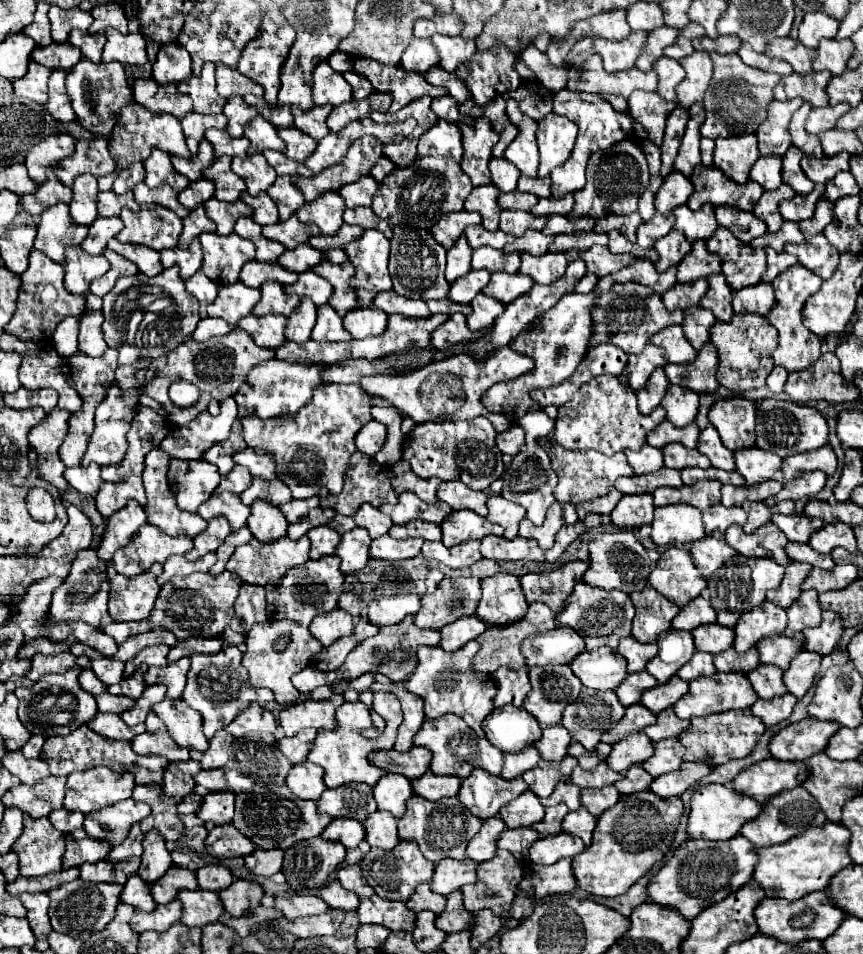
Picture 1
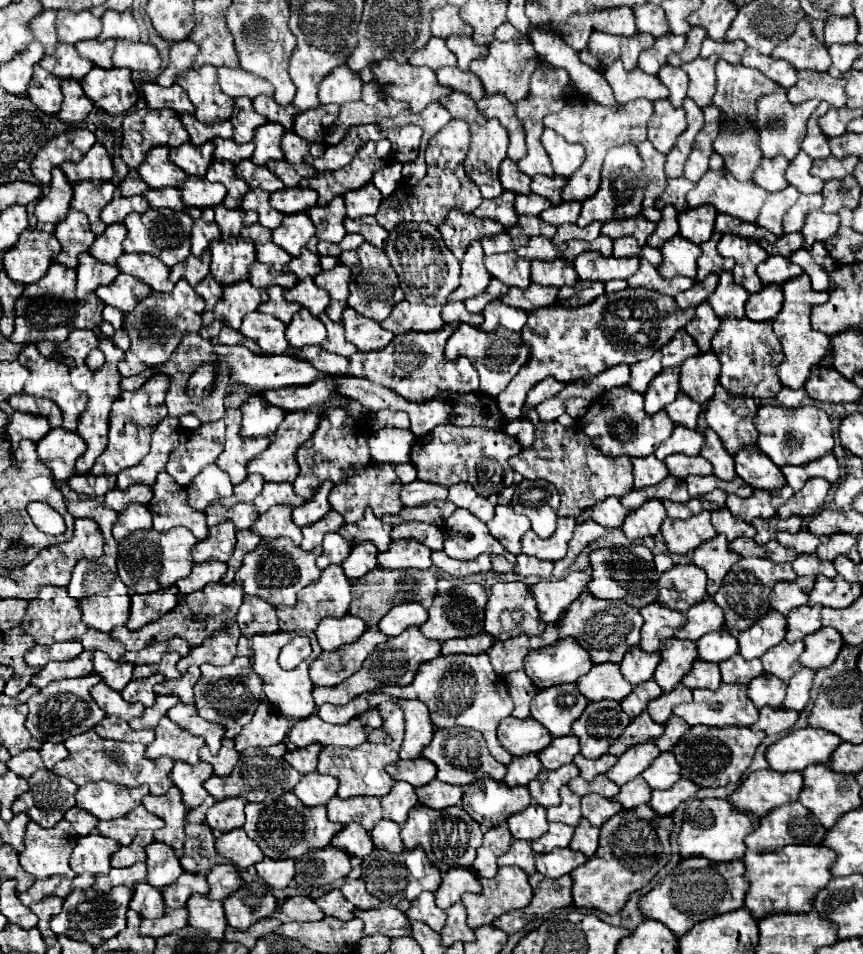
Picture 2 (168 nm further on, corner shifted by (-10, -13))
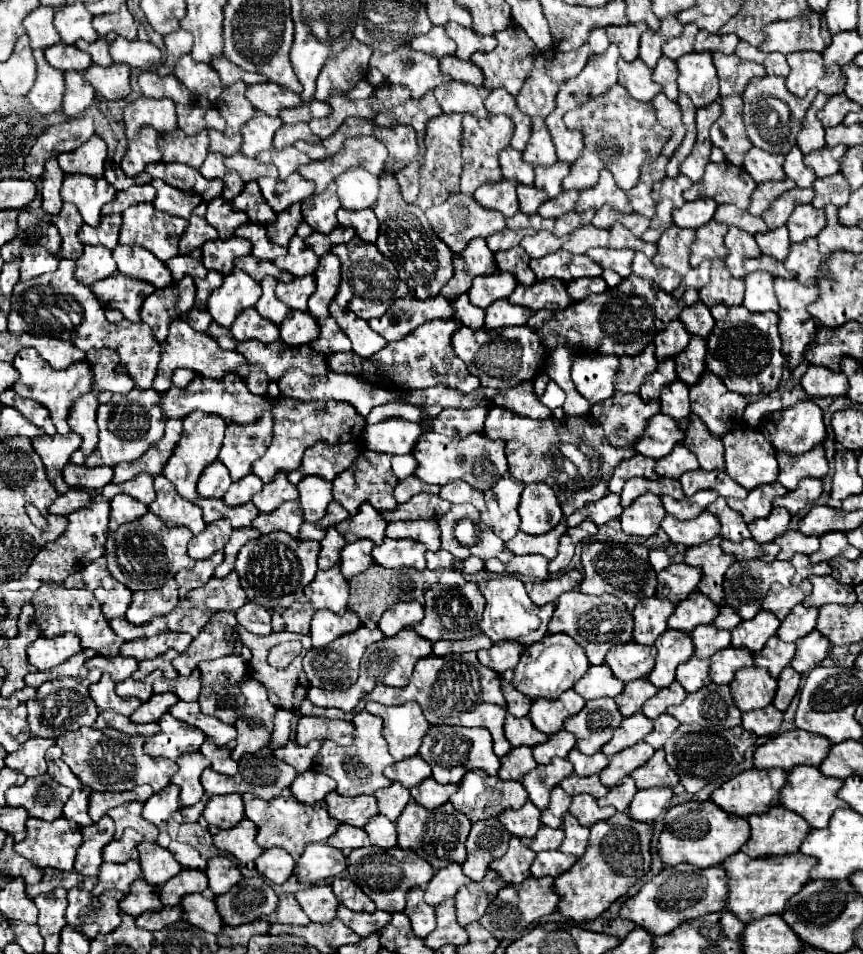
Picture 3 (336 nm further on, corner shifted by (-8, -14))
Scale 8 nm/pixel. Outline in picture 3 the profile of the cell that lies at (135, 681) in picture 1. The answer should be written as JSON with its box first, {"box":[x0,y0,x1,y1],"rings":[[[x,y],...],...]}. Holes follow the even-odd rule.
{"box":[116,680,152,702],"rings":[[[124,680],[124,682],[118,682],[116,684],[116,692],[120,698],[140,698],[142,702],[146,702],[150,696],[152,696],[152,684],[148,682],[136,682],[136,680]],[[146,690],[146,692],[144,692]],[[150,690],[150,692],[148,692]]]}

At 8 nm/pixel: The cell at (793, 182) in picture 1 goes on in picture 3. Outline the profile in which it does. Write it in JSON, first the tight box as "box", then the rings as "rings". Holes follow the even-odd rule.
{"box":[784,146,816,188],"rings":[[[794,146],[788,154],[786,154],[786,162],[784,162],[784,172],[790,180],[796,182],[798,188],[812,188],[816,174],[802,162],[802,152],[798,146]]]}

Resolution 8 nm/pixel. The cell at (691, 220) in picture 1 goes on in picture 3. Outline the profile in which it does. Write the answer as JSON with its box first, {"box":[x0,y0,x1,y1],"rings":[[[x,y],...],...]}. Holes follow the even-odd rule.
{"box":[672,198,716,230],"rings":[[[702,198],[696,202],[686,202],[682,208],[672,212],[674,224],[680,228],[692,228],[698,230],[700,226],[708,224],[716,212],[716,202],[710,202],[710,198]]]}

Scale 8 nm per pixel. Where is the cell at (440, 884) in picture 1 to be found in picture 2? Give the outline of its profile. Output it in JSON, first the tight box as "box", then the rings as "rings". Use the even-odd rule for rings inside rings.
{"box":[436,867,480,909],"rings":[[[454,867],[444,873],[444,879],[438,887],[436,895],[436,905],[440,909],[448,909],[456,901],[460,901],[462,893],[480,893],[480,883],[476,873],[466,867]]]}

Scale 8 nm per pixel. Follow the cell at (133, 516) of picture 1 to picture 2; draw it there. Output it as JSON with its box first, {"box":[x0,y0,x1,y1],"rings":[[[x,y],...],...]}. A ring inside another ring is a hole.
{"box":[112,503,152,541],"rings":[[[130,503],[124,511],[118,513],[118,519],[112,527],[112,535],[116,541],[122,541],[128,533],[136,529],[152,529],[152,513],[146,505]]]}

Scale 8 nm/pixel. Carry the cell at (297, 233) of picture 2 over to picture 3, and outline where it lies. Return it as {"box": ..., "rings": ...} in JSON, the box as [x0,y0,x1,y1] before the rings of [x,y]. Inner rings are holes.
{"box":[268,204,302,246],"rings":[[[292,204],[290,208],[286,208],[284,212],[278,214],[274,224],[268,224],[268,238],[272,242],[276,242],[278,246],[288,246],[290,238],[296,234],[296,228],[302,224],[302,212],[300,212],[300,204]]]}

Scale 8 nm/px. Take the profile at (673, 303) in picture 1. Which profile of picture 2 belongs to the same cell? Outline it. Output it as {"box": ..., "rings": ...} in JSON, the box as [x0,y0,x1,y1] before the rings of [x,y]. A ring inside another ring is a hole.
{"box":[676,273,718,309],"rings":[[[712,273],[708,279],[704,281],[696,281],[692,289],[684,291],[684,293],[678,293],[676,295],[676,303],[680,305],[680,309],[686,309],[686,307],[696,307],[700,303],[704,303],[708,299],[708,295],[712,295],[712,291],[716,289],[718,285],[718,275]]]}

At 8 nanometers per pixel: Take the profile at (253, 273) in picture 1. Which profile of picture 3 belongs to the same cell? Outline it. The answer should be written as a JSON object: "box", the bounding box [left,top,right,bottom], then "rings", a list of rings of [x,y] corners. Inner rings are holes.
{"box":[234,254,294,282],"rings":[[[252,254],[250,256],[240,256],[234,260],[234,266],[244,270],[246,274],[250,274],[256,282],[262,282],[264,276],[274,276],[278,282],[292,282],[294,276],[290,272],[284,272],[284,270],[278,270],[272,262],[264,262],[264,260],[258,260],[254,258]]]}

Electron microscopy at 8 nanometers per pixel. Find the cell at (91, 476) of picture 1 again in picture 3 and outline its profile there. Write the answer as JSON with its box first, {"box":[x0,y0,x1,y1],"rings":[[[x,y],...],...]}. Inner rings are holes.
{"box":[62,462,112,490],"rings":[[[70,462],[62,470],[62,474],[68,486],[82,488],[82,490],[102,490],[102,486],[112,482],[112,470],[108,466],[86,468],[86,466],[76,466]]]}

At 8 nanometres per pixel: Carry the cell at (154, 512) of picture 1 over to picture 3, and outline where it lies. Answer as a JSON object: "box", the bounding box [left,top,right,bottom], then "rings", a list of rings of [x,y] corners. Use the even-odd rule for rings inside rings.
{"box":[148,476,206,534],"rings":[[[156,476],[154,480],[154,490],[156,490],[156,500],[148,506],[166,526],[186,526],[192,530],[192,534],[200,534],[206,524],[202,520],[202,510],[194,502],[182,498],[170,480],[164,476]]]}

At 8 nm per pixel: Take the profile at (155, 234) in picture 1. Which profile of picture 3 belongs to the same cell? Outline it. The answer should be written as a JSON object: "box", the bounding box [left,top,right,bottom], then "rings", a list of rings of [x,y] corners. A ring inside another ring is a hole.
{"box":[120,204,188,262],"rings":[[[152,204],[130,206],[124,214],[120,228],[120,244],[142,246],[150,250],[160,262],[166,262],[180,254],[178,244],[186,232],[188,220],[162,214]]]}

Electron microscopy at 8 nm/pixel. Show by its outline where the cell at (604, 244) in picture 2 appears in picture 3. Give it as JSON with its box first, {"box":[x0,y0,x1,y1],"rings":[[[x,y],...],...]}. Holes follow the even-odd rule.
{"box":[562,226,610,254],"rings":[[[582,226],[566,238],[562,248],[572,252],[572,254],[586,254],[586,250],[590,250],[590,248],[608,246],[608,238],[610,238],[608,230],[600,230],[600,228],[594,228],[594,226]]]}

